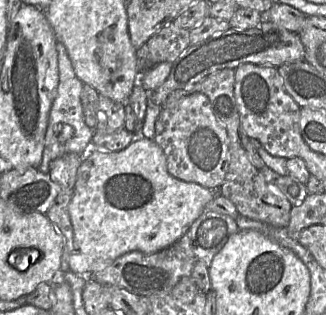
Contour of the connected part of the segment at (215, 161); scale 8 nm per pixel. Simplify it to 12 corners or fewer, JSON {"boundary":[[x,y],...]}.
{"boundary":[[206,95],[162,109],[173,177],[219,191],[230,141]]}

